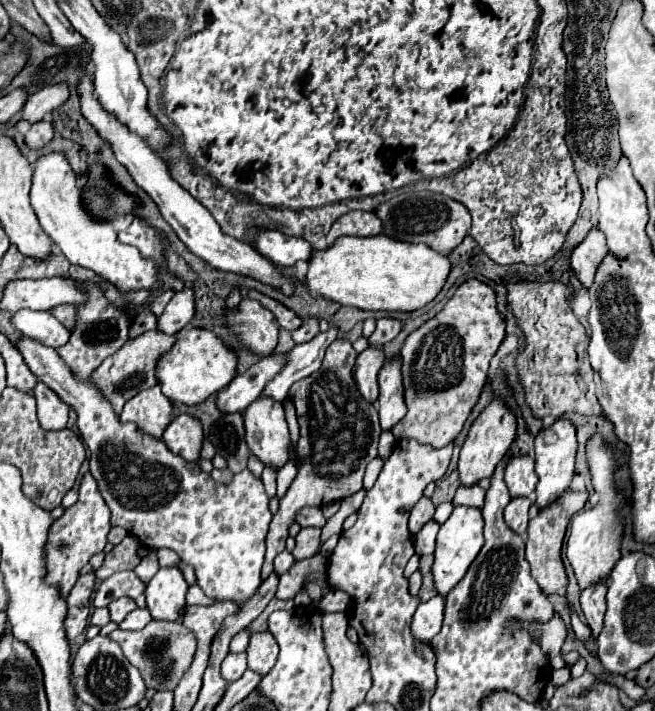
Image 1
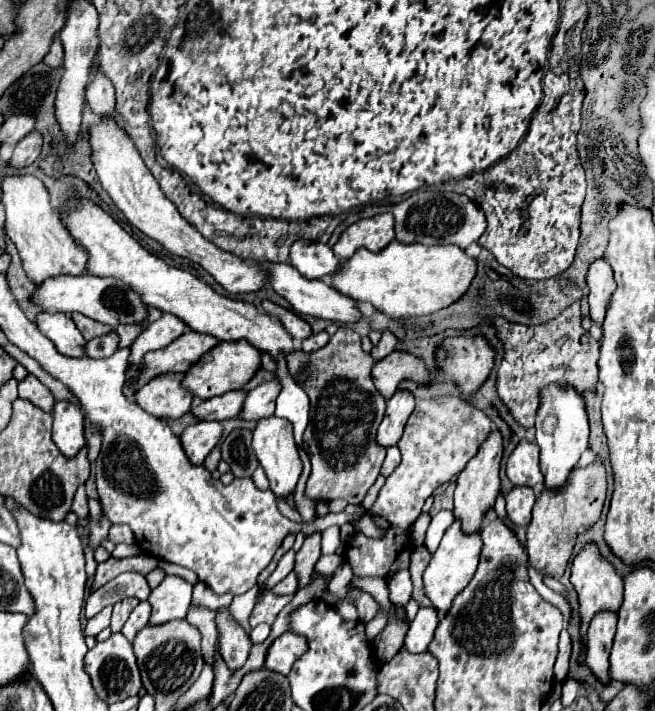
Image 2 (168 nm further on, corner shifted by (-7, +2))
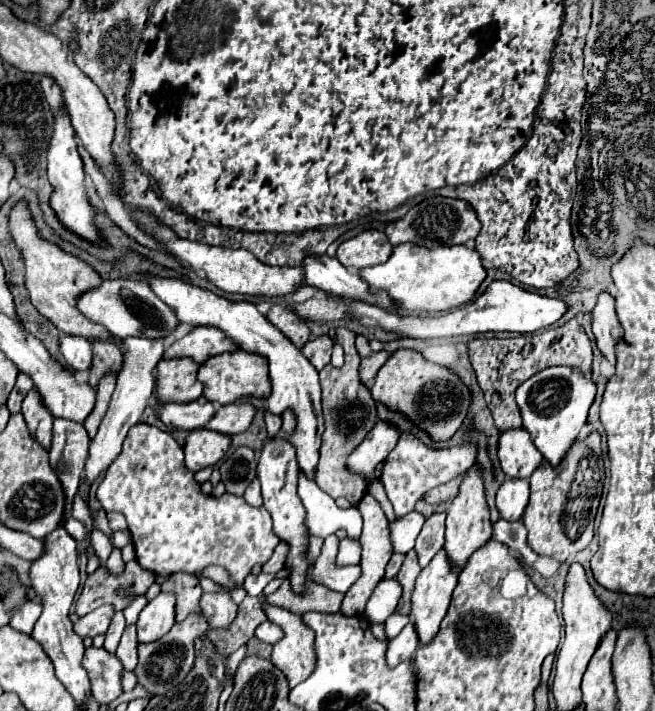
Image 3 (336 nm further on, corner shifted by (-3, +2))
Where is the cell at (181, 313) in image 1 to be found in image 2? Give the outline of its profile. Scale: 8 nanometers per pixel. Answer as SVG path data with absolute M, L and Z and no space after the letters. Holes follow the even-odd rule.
M163 314L163 318L151 322L131 344L131 354L129 354L129 364L127 364L127 378L125 378L125 386L123 392L127 398L131 398L135 394L133 382L139 378L141 370L145 368L145 360L143 356L151 350L159 350L169 346L175 338L179 338L183 332L187 330L187 326L173 314Z

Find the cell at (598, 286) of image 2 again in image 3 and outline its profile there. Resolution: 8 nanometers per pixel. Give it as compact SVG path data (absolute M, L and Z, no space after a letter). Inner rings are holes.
M601 292L597 296L597 304L591 312L593 316L593 334L597 340L597 348L603 356L609 358L611 364L615 364L615 344L621 338L621 324L615 316L615 298L609 292Z

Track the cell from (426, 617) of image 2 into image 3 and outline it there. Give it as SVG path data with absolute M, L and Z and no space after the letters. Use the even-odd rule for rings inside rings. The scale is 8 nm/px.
M409 622L393 640L389 640L387 646L387 664L393 668L397 664L401 664L403 660L413 658L415 650L417 650L419 638L417 638L417 630L413 626L413 622Z

